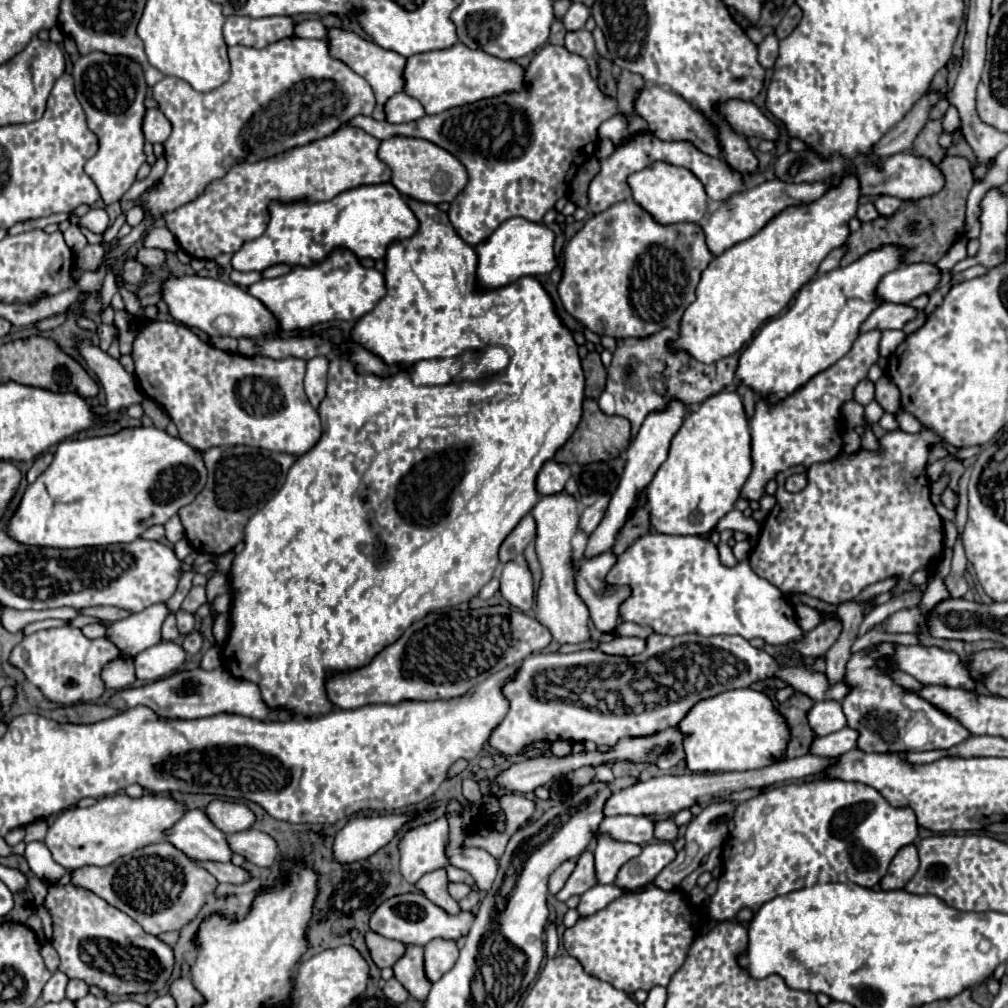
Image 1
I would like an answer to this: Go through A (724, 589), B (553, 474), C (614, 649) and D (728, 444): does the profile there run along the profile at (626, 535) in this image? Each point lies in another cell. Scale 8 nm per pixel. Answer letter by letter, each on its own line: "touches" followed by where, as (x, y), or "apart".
A: touches (632, 541)
B: apart
C: apart
D: touches (648, 516)

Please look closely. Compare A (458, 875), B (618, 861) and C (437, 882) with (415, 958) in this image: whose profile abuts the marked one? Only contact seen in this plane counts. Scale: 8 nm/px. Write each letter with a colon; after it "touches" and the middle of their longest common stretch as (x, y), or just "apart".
A: apart
B: apart
C: apart

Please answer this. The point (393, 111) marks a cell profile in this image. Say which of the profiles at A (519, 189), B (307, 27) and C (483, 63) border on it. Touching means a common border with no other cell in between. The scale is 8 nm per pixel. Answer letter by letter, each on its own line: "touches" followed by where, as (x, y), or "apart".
A: touches (406, 122)
B: apart
C: touches (418, 100)

